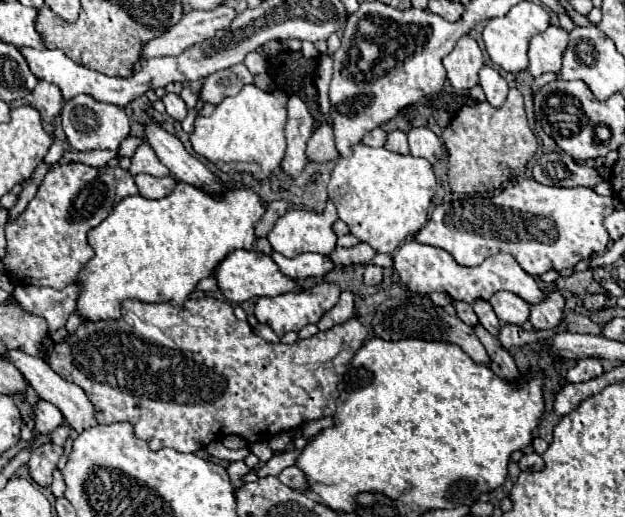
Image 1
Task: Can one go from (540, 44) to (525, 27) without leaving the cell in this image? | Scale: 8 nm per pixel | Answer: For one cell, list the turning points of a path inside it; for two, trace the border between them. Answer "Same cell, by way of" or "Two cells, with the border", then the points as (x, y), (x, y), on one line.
Two cells, with the border (528, 70), (528, 46), (530, 40), (535, 35), (543, 33), (543, 31), (545, 31), (545, 29), (547, 29), (547, 27), (549, 27), (550, 24)

